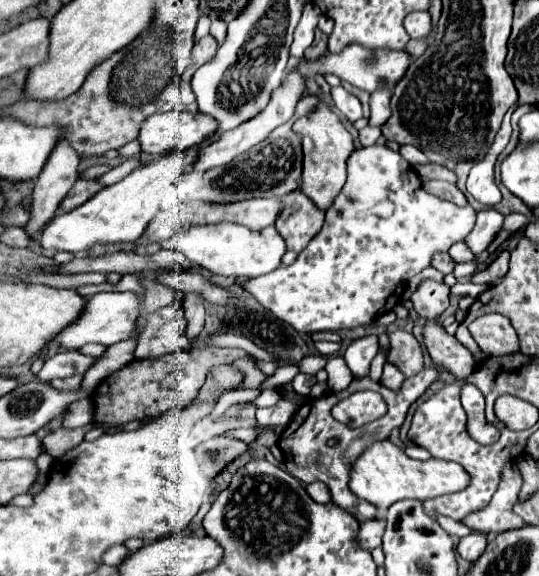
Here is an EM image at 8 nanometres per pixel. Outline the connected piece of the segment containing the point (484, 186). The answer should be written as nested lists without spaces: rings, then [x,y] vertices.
[[[515,105],[505,114],[500,130],[484,156],[484,160],[478,161],[468,175],[468,184],[466,184],[468,192],[484,206],[494,206],[502,198],[502,194],[496,186],[496,178],[494,178],[494,164],[502,150],[506,148],[506,144],[509,143],[512,134],[511,115],[514,111]]]

